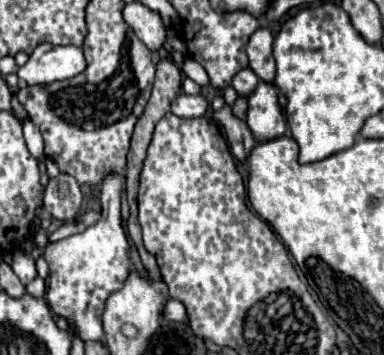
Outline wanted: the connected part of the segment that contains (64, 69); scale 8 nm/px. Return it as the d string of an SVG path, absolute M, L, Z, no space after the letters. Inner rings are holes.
M42 42L34 48L28 62L20 66L18 78L26 84L50 84L80 74L86 68L82 50L76 46L54 46Z

